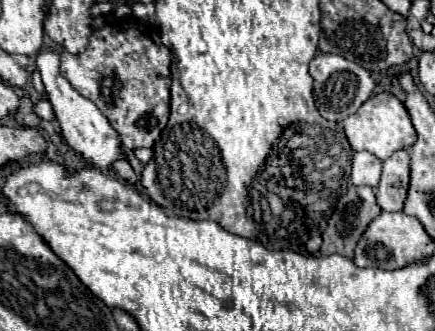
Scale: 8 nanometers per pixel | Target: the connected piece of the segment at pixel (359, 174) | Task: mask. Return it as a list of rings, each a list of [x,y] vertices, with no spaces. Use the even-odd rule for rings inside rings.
[[[360,151],[352,157],[352,173],[350,181],[354,185],[368,185],[376,187],[380,181],[380,159],[368,151]]]

